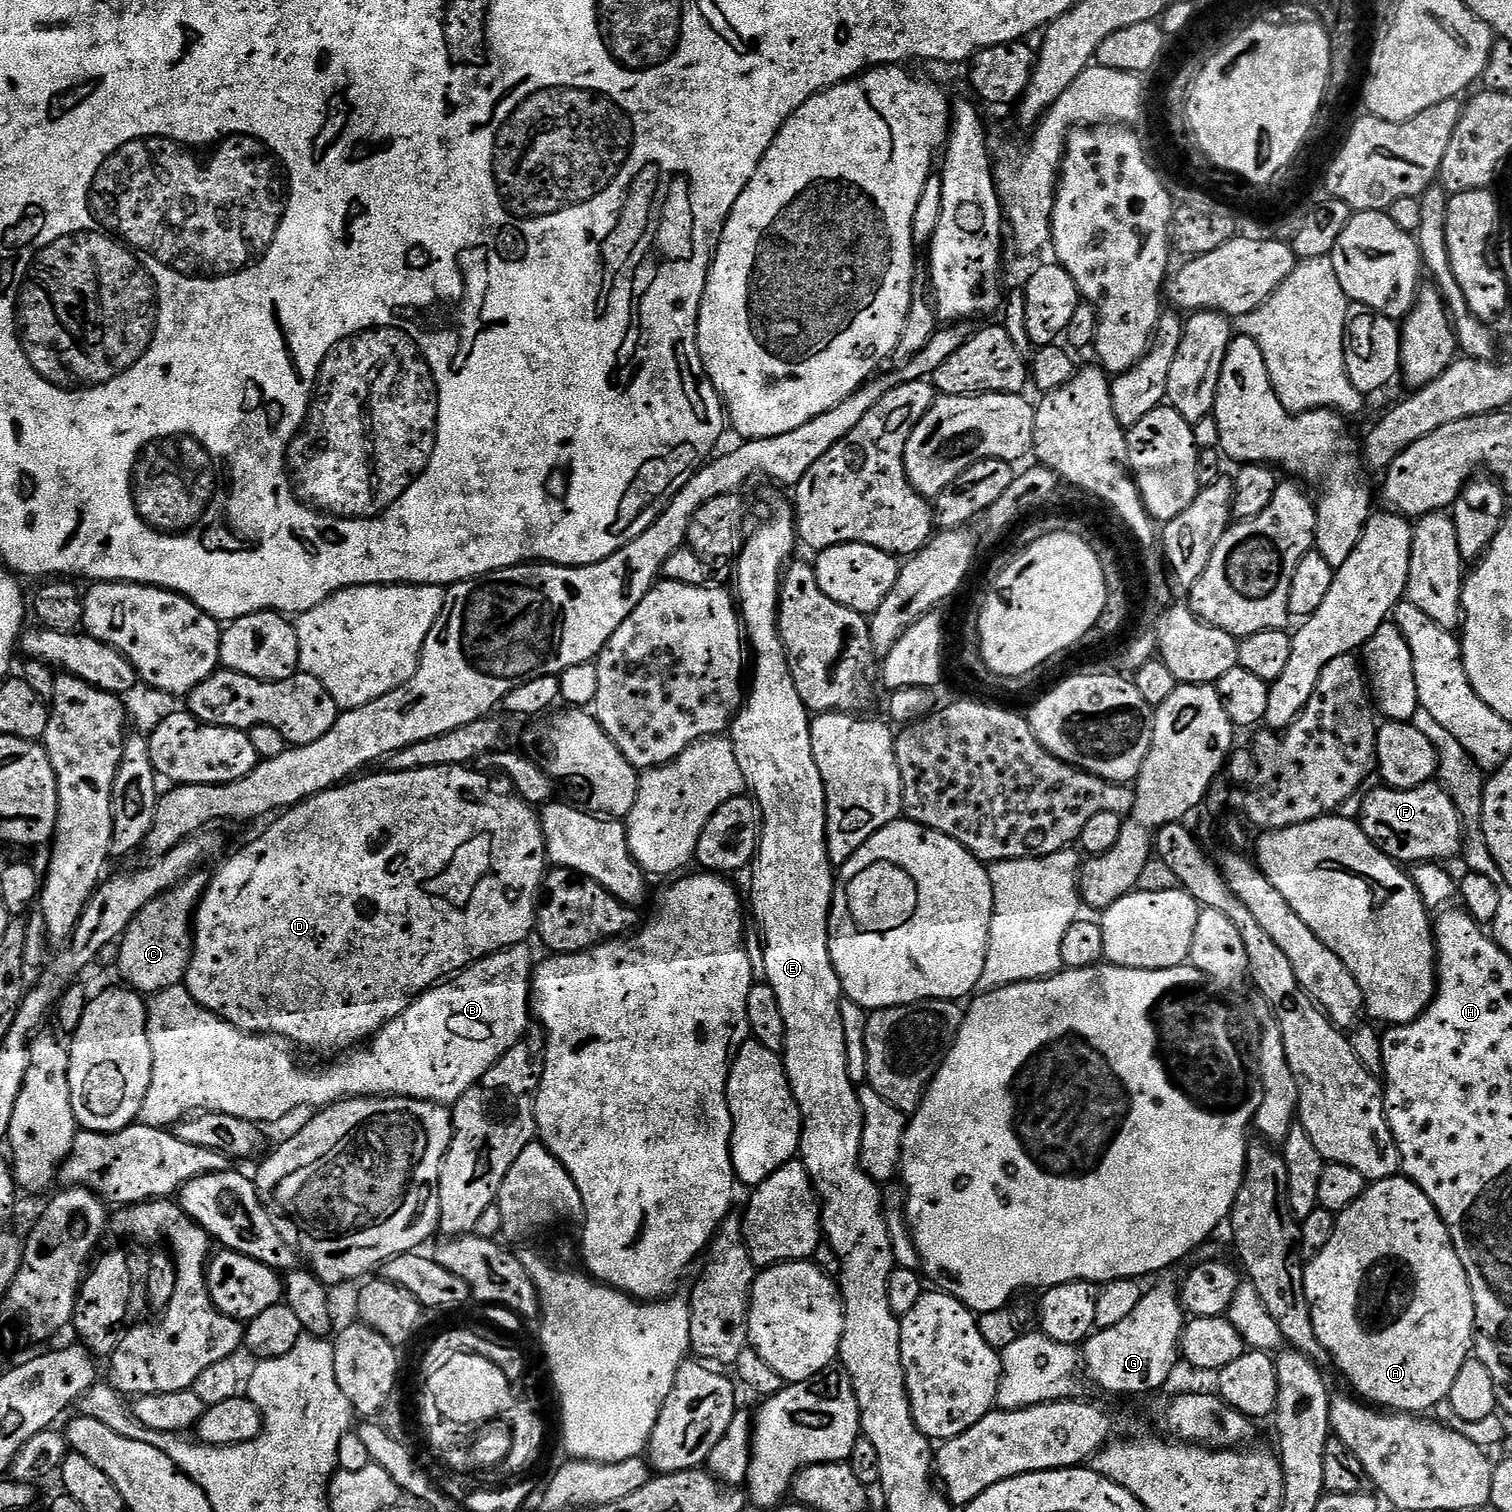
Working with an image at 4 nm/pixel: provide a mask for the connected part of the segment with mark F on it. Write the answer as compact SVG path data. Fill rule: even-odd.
M1439 783L1423 784L1410 790L1379 786L1360 808L1360 829L1391 860L1404 866L1449 862L1461 855L1464 847L1464 825L1450 794Z

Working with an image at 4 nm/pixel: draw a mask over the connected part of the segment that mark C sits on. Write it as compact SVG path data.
M204 874L191 876L177 888L154 898L133 917L115 949L116 968L124 979L121 981L132 991L155 994L167 988L175 988L183 981L186 949L194 935L194 913L208 881L209 877Z

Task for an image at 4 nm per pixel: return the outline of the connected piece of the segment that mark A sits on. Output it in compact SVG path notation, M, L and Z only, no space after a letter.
M1397 1174L1369 1183L1364 1192L1346 1210L1336 1217L1334 1234L1330 1234L1330 1242L1322 1246L1317 1256L1311 1257L1304 1265L1304 1285L1306 1298L1310 1302L1310 1314L1314 1322L1314 1334L1322 1346L1332 1356L1332 1364L1340 1367L1340 1372L1353 1384L1355 1395L1396 1414L1428 1414L1431 1408L1436 1408L1447 1401L1450 1390L1455 1384L1464 1363L1473 1355L1472 1335L1477 1335L1476 1307L1474 1294L1470 1286L1470 1278L1466 1274L1466 1266L1462 1266L1460 1251L1454 1246L1452 1235L1448 1232L1443 1218L1438 1214L1434 1202L1426 1198L1426 1194L1403 1174Z

